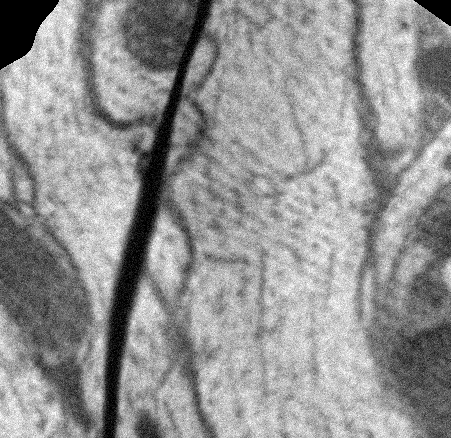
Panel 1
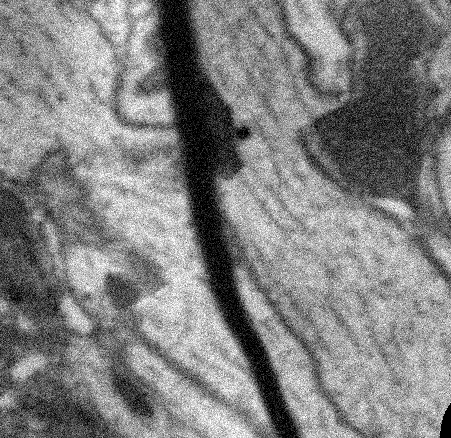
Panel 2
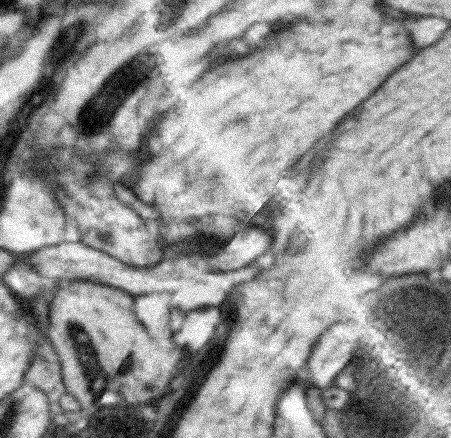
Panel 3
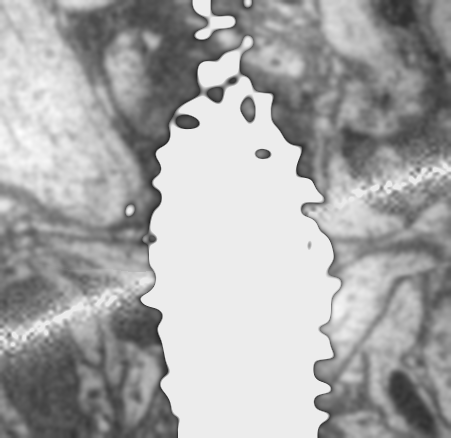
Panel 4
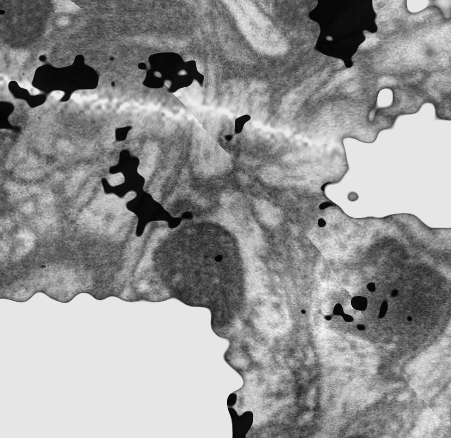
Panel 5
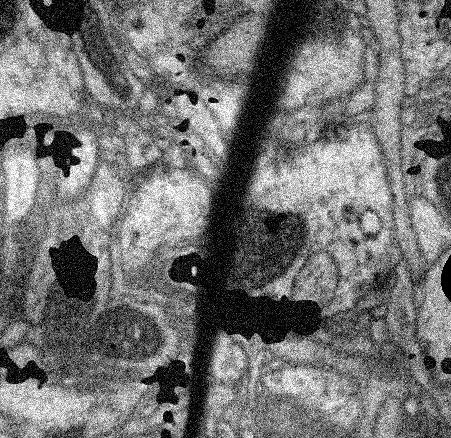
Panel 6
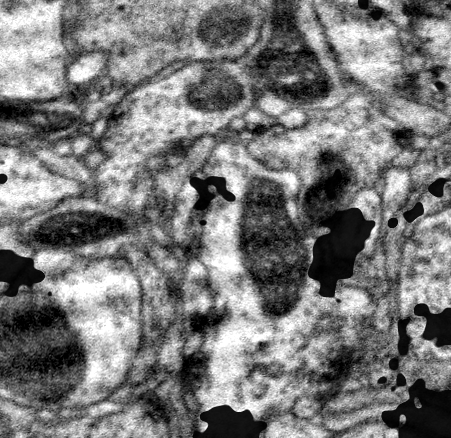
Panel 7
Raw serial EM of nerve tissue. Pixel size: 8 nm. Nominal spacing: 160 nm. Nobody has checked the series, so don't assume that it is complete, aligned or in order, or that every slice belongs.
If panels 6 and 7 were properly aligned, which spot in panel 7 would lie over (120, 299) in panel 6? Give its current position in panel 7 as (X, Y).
(244, 72)

